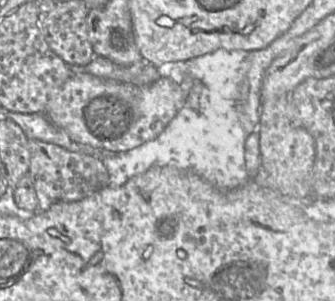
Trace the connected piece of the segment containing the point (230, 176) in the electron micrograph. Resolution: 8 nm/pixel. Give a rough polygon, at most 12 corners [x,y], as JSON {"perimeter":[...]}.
{"perimeter":[[249,52],[157,68],[203,83],[154,140],[104,152],[109,186],[152,167],[222,191],[249,178],[237,102]]}

